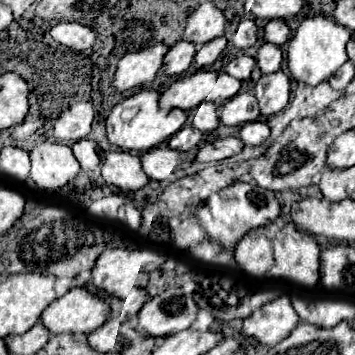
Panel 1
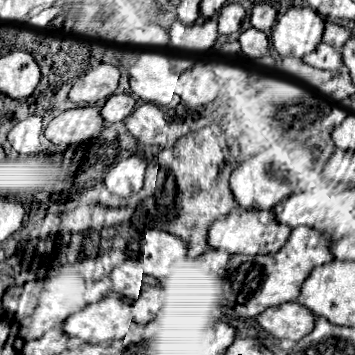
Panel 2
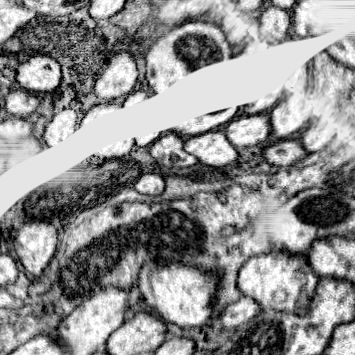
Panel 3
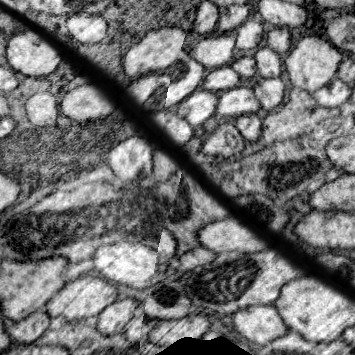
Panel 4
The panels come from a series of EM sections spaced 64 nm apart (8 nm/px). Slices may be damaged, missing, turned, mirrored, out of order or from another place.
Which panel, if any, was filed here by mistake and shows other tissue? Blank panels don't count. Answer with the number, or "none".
none

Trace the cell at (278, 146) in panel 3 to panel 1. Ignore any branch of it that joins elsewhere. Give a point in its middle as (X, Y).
(213, 152)

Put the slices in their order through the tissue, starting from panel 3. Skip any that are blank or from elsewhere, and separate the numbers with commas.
3, 2, 4, 1

